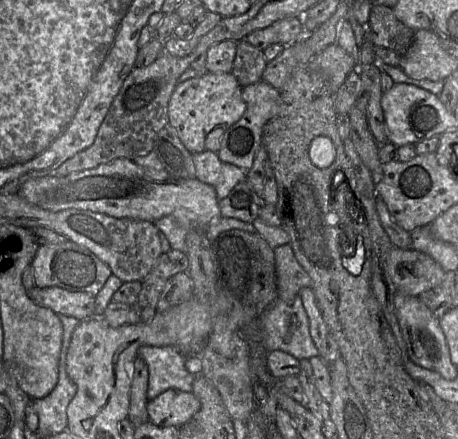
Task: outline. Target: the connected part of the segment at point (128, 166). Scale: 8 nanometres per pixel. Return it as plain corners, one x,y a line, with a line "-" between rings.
126,158
63,177
47,175
31,178
22,184
17,194
28,203
53,212
78,209
152,223
173,215
190,220
194,227
204,228
221,218
219,200
211,185
197,178
173,179
164,168
162,171
150,171

